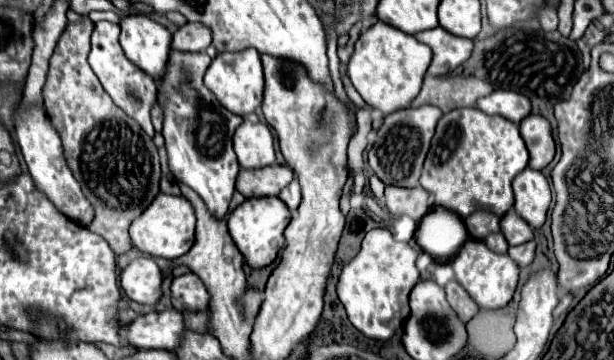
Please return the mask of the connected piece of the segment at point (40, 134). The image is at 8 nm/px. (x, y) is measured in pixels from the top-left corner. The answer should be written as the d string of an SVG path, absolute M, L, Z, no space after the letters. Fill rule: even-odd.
M16 109L16 137L18 137L18 145L22 149L24 161L28 165L28 171L30 171L36 187L58 209L62 209L62 213L66 213L66 217L70 217L72 221L76 221L80 225L88 225L94 217L92 205L82 195L78 181L72 177L72 171L66 165L66 159L62 155L60 137L58 137L56 129L52 127L46 111L44 109L30 109L30 113L28 113L28 111L22 111L22 109Z

